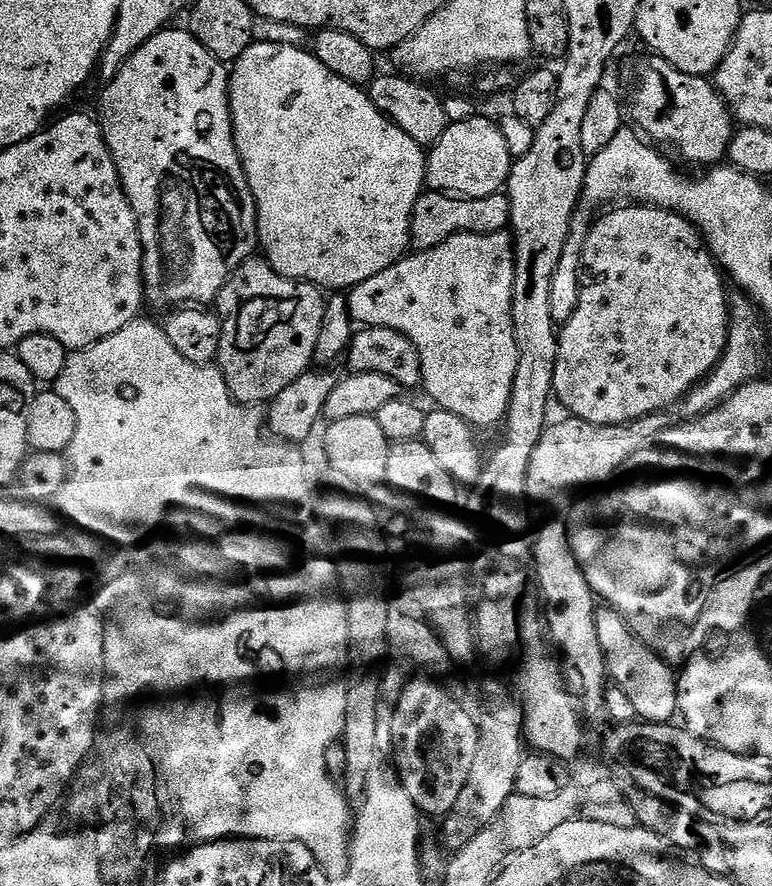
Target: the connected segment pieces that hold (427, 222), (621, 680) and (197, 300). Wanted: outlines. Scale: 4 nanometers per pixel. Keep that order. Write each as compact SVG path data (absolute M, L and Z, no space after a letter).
M428 190L420 195L412 211L411 247L416 250L430 249L459 232L476 234L502 232L511 225L511 222L510 202L503 191L490 194L486 198L470 198L439 190Z
M597 607L596 625L598 642L602 642L602 654L606 658L608 675L615 687L626 690L637 717L649 724L667 724L680 710L680 685L678 672L673 665L665 662L657 652L650 650L642 638L634 632L626 618L616 608Z
M169 26L155 32L141 48L134 50L134 54L125 60L124 65L114 74L114 78L103 85L104 93L100 96L98 119L106 146L114 158L118 178L122 182L124 193L138 222L138 234L142 242L142 258L144 259L144 295L147 303L149 305L184 306L191 302L196 306L208 306L219 297L232 270L257 251L256 199L250 190L240 155L236 149L236 135L232 133L232 108L228 105L229 69L212 56L210 50L202 46L202 42L194 39L191 32L183 27L180 27L181 29L176 27Z

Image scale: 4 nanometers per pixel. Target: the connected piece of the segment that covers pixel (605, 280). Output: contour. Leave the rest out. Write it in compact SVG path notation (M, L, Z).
M616 206L604 217L593 223L584 243L582 261L583 280L580 286L578 310L558 332L558 362L554 366L552 391L557 401L561 400L569 408L571 415L578 420L589 420L595 424L626 424L640 420L643 416L659 413L660 408L668 408L675 400L680 401L712 371L712 367L722 358L728 341L728 314L730 311L730 292L724 289L725 277L722 269L708 251L699 228L685 216L669 212L666 208L655 206Z

